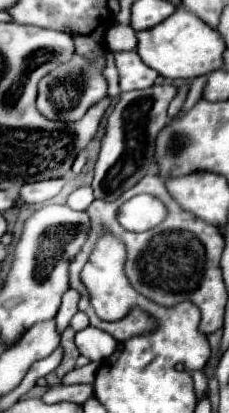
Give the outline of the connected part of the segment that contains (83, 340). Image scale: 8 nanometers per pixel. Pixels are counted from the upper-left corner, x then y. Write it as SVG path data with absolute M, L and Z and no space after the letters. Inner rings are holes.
M86 327L84 331L76 333L76 347L80 355L88 357L90 361L102 361L110 357L116 345L118 341L110 333L104 333L102 329L96 327Z

